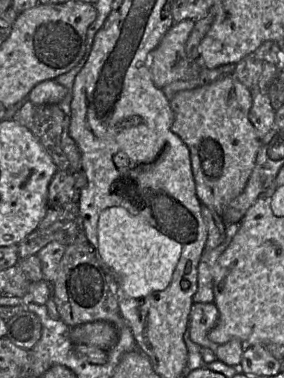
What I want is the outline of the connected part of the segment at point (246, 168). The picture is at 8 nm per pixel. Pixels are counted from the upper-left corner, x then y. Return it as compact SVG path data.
M234 74L194 89L179 91L170 99L174 113L171 130L189 148L197 196L201 205L209 206L220 216L226 206L244 190L255 167L260 139L249 120L252 103L253 91L242 84Z

